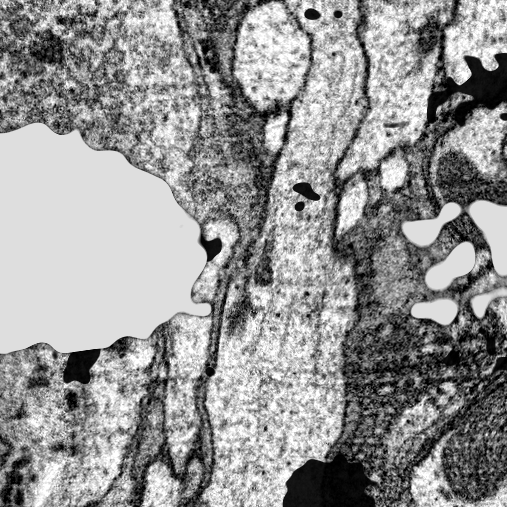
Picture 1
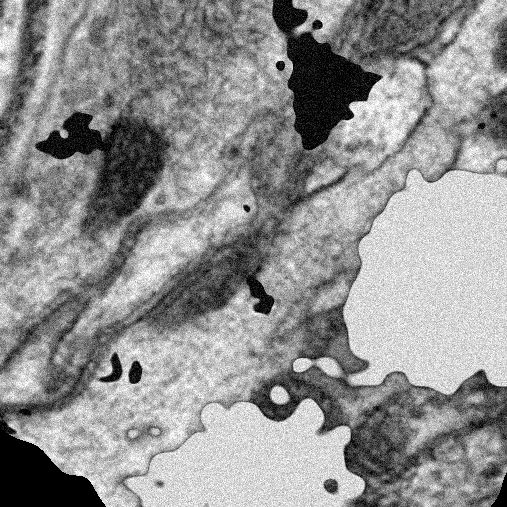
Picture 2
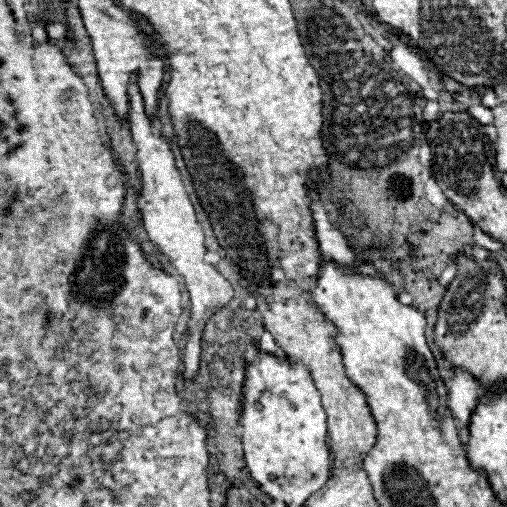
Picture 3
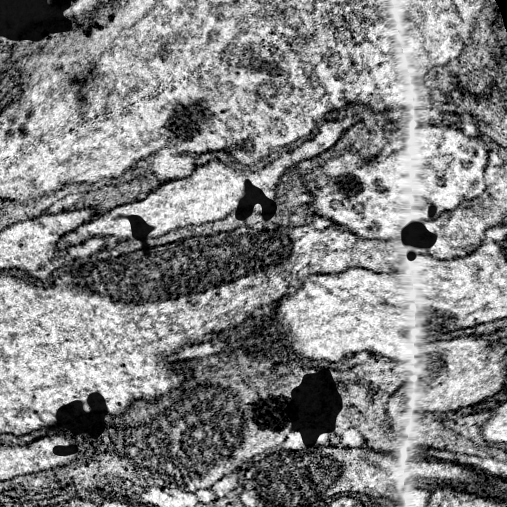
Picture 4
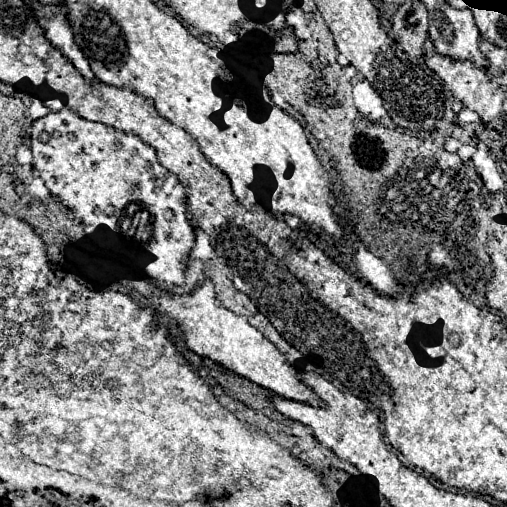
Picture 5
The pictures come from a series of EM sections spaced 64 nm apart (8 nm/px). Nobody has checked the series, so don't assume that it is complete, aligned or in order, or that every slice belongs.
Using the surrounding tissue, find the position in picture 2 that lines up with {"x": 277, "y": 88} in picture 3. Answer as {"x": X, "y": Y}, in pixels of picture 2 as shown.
{"x": 193, "y": 410}

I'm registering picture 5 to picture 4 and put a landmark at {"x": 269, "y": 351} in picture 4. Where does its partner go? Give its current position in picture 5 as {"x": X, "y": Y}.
{"x": 320, "y": 182}

